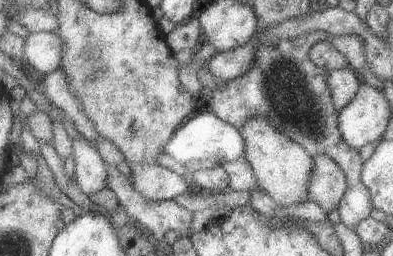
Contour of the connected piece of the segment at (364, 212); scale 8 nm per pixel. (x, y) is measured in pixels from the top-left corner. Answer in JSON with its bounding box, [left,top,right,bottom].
[212,31,373,230]

